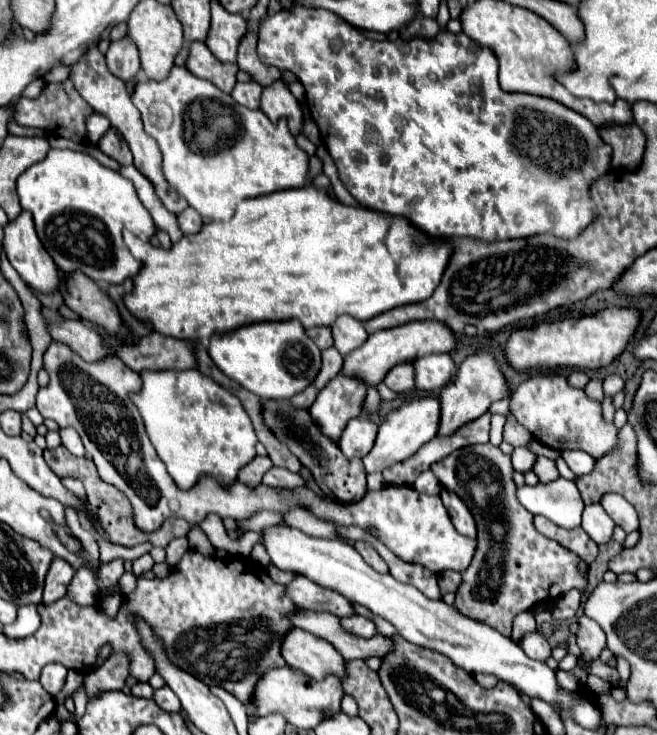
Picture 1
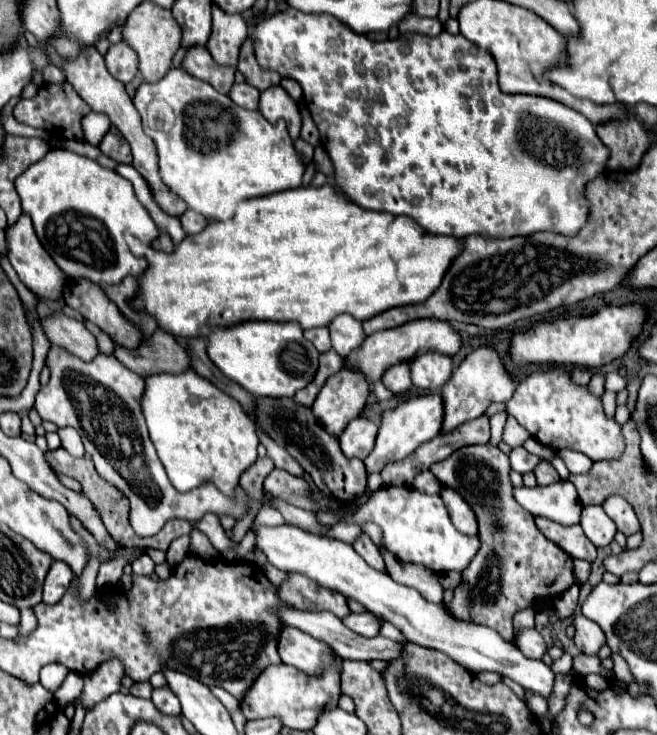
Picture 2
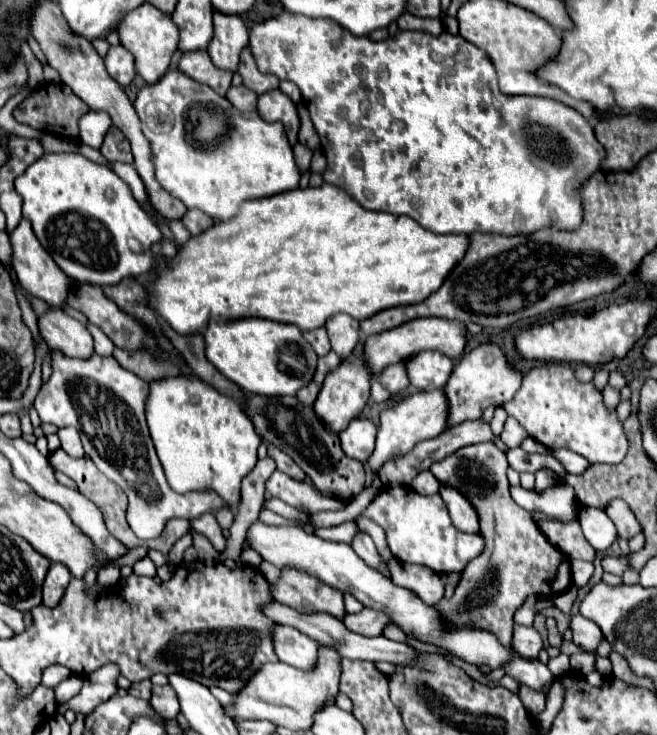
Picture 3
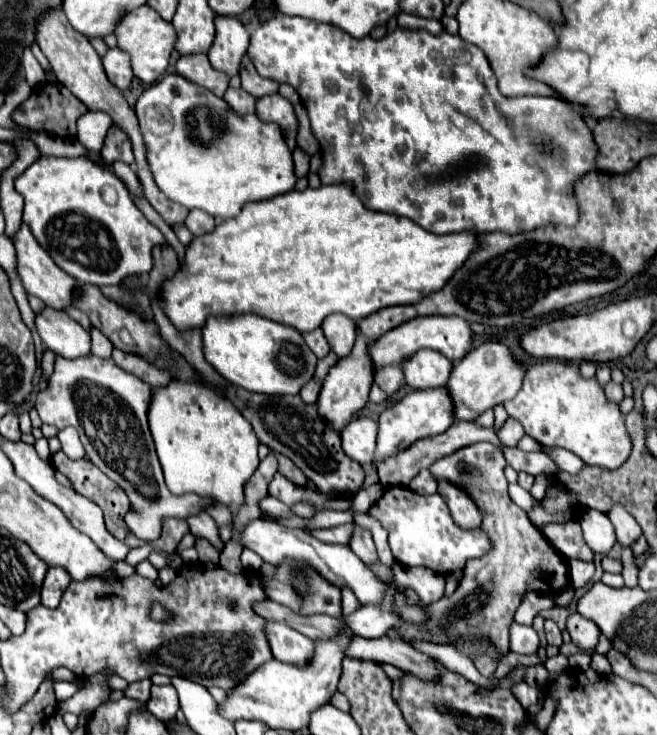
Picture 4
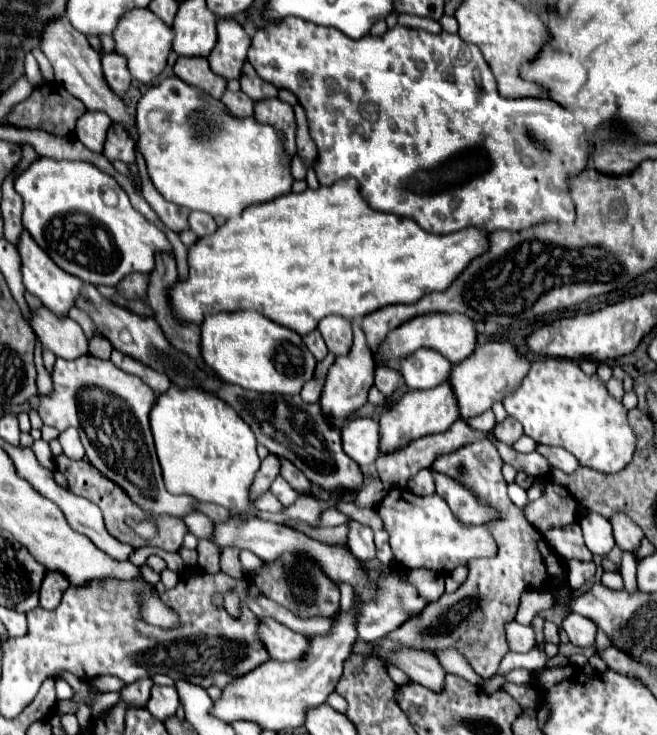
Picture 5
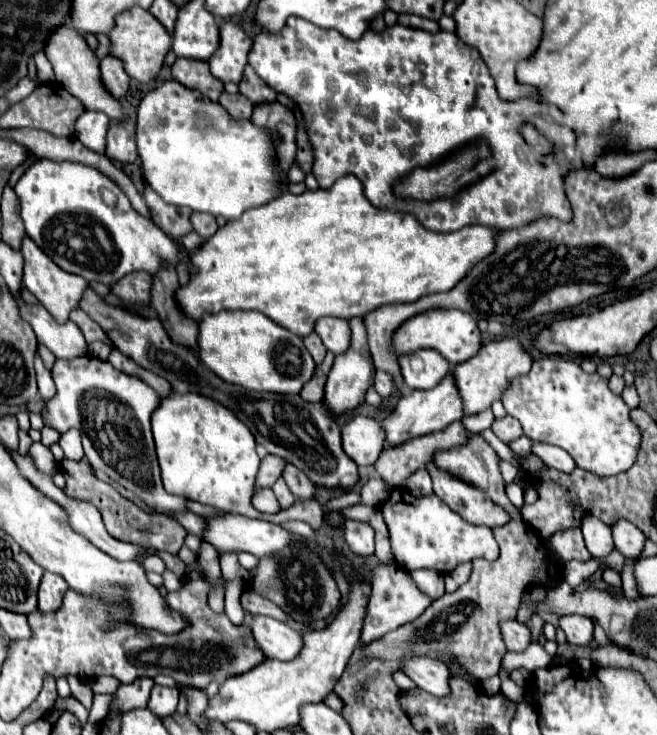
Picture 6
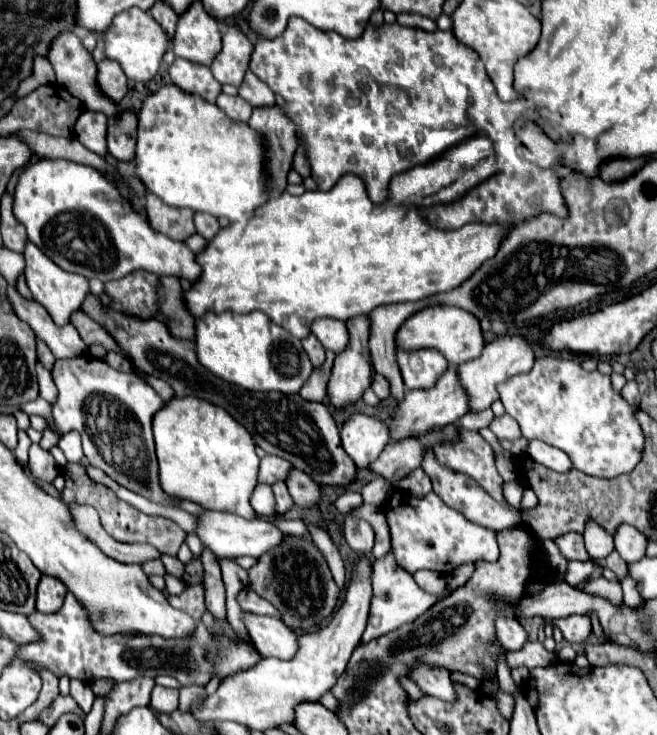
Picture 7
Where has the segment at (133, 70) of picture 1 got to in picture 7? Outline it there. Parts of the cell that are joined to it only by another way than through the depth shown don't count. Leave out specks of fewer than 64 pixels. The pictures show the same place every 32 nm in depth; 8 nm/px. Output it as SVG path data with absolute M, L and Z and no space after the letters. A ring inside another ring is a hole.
M102 60L98 64L98 86L106 96L110 96L114 102L120 102L128 92L128 78L124 76L124 70L114 60Z

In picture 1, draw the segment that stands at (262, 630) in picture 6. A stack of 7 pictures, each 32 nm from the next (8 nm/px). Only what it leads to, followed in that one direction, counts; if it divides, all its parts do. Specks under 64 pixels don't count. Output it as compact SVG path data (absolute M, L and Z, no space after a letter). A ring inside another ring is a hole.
M294 628L288 632L288 638L282 644L284 660L312 676L314 680L324 680L326 676L336 676L340 682L348 676L344 656L324 638L318 638L310 632Z

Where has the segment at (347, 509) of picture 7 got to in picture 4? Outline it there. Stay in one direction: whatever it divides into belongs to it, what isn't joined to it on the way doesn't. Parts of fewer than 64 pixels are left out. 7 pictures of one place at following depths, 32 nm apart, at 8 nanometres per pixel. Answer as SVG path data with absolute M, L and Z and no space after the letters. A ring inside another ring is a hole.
M170 380L166 386L152 388L152 398L148 406L148 424L150 432L156 444L156 452L164 470L164 478L168 488L174 494L202 494L212 496L220 504L228 506L232 512L240 508L244 502L244 482L258 466L258 438L252 432L252 426L244 416L236 410L236 406L224 398L218 396L212 388L200 384L200 382L182 382L182 380ZM299 502L298 504L292 506L292 512L294 516L303 519L311 519L315 515L316 509L306 502Z

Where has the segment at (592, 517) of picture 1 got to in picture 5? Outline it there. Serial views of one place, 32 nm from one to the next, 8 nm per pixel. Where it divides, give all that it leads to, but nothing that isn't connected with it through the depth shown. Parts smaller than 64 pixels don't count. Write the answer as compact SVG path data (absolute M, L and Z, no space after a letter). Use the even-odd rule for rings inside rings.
M586 512L580 518L580 526L584 532L584 542L592 554L606 556L614 548L614 532L608 518L598 512Z

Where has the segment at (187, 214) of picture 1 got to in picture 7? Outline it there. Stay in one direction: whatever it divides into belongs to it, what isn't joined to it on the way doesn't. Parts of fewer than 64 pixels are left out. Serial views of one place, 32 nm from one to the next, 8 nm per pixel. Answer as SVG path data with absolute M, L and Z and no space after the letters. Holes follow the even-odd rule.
M202 212L194 214L194 226L196 226L196 232L200 236L204 236L206 240L210 240L220 230L216 216L208 216L208 214L202 214Z

